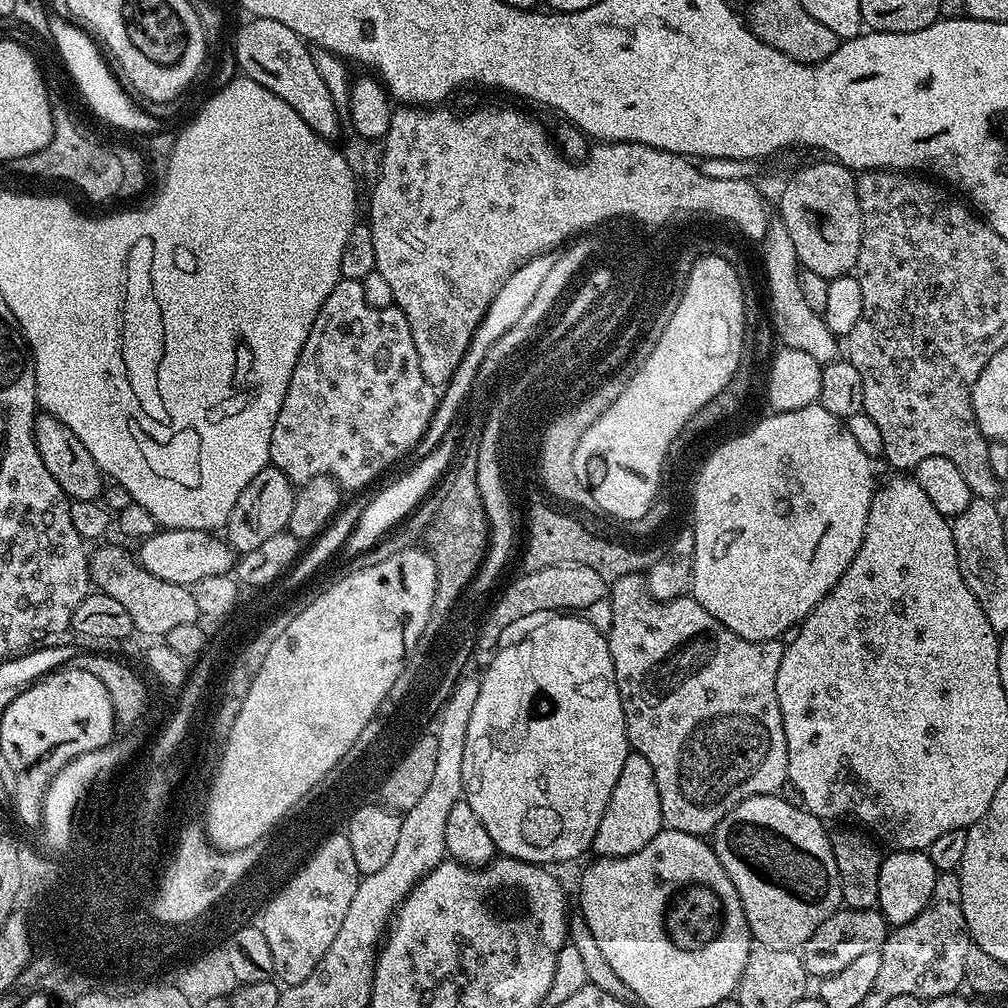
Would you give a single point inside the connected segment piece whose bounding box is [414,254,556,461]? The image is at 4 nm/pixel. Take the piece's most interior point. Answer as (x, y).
(510, 303)

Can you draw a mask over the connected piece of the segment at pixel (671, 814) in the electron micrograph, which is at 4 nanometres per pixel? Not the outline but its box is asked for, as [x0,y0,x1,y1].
[606,574,788,837]

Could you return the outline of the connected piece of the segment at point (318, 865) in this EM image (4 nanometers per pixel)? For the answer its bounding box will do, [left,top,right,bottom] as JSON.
[265,837,362,985]

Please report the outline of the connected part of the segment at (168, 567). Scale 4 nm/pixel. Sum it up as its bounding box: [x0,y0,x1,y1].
[138,528,234,586]

